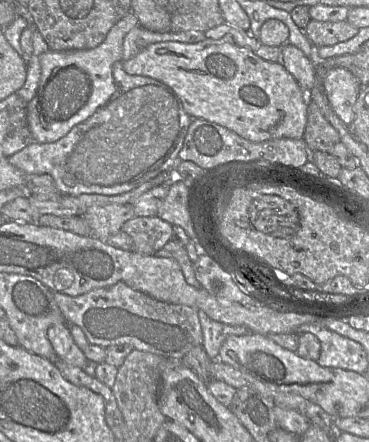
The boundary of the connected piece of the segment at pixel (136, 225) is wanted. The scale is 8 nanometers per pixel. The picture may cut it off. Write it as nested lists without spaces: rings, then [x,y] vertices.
[[[135,216],[122,228],[133,240],[133,251],[154,255],[172,238],[173,226],[157,216]]]

